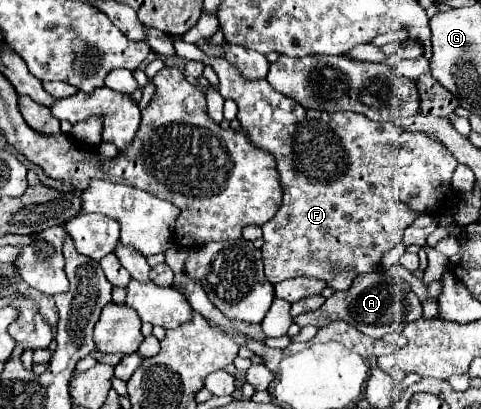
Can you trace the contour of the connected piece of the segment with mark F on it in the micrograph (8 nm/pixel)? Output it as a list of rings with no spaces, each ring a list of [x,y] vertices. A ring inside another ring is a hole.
[[[175,41],[175,51],[183,59],[191,57],[193,61],[209,65],[219,75],[219,93],[237,103],[241,129],[249,135],[251,143],[273,153],[277,159],[277,171],[285,193],[281,209],[263,225],[265,245],[261,251],[267,279],[271,283],[281,283],[295,277],[317,277],[327,281],[329,287],[345,291],[357,275],[377,271],[375,267],[379,265],[383,253],[397,245],[403,239],[403,231],[419,217],[411,215],[411,207],[405,207],[405,203],[399,203],[393,196],[393,175],[397,169],[397,153],[401,149],[399,139],[403,129],[395,123],[375,123],[359,113],[305,109],[297,101],[277,93],[265,79],[243,79],[243,75],[239,75],[225,57],[207,57],[201,49],[183,41]]]

